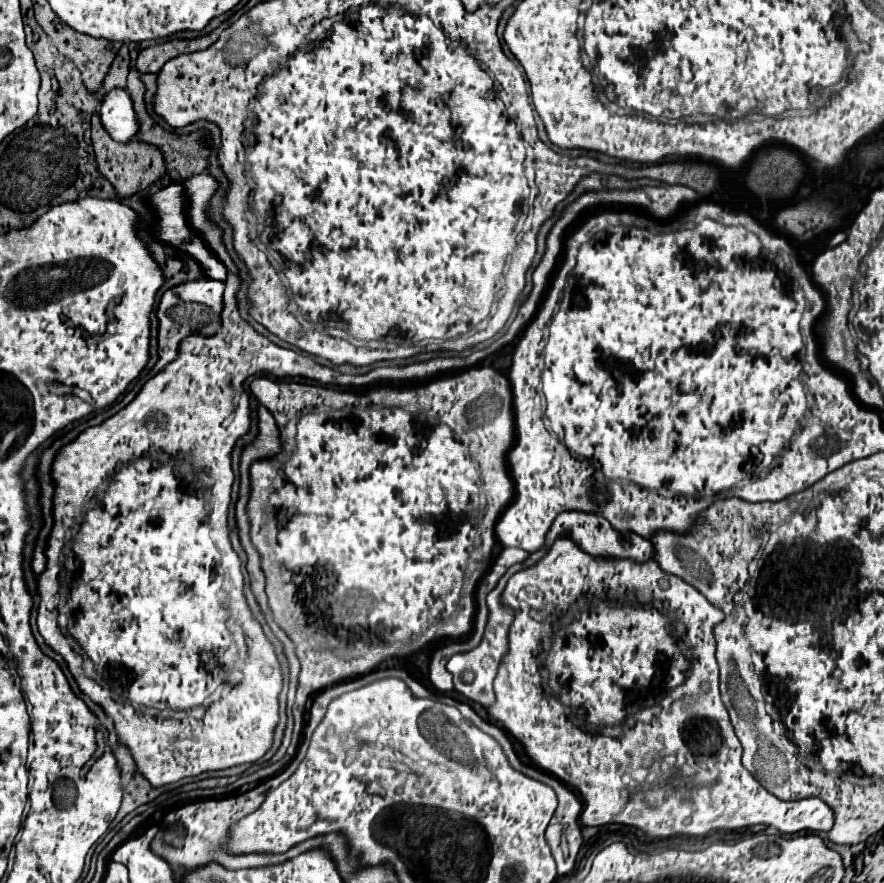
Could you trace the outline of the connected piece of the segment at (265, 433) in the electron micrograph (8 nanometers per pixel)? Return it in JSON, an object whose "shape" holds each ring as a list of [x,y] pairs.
{"shape":[[[259,406],[257,408],[257,418],[259,418],[257,436],[251,444],[247,444],[241,450],[239,496],[243,496],[245,500],[249,496],[249,466],[251,466],[249,462],[257,460],[257,458],[263,458],[263,456],[275,456],[279,452],[279,430],[275,426],[275,420],[273,420],[271,412],[265,406]]]}

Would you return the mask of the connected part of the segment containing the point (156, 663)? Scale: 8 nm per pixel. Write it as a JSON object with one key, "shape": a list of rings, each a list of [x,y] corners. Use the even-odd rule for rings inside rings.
{"shape":[[[683,184],[641,186],[641,188],[625,190],[625,192],[605,190],[605,192],[585,192],[585,194],[581,194],[577,200],[573,200],[569,206],[565,206],[565,210],[561,212],[559,220],[557,220],[557,222],[553,224],[553,228],[549,230],[547,240],[545,240],[545,254],[543,254],[539,266],[537,266],[535,272],[533,272],[533,290],[531,290],[531,294],[527,296],[527,300],[519,306],[519,312],[517,312],[513,324],[509,326],[509,330],[507,330],[499,340],[495,340],[491,346],[487,346],[487,348],[483,348],[483,350],[479,350],[479,352],[473,352],[473,354],[467,356],[467,358],[461,358],[461,356],[441,358],[441,356],[437,356],[437,358],[431,358],[431,360],[425,360],[425,362],[413,362],[413,364],[405,364],[405,366],[381,366],[381,368],[369,370],[367,374],[341,374],[341,372],[337,372],[337,370],[333,370],[333,368],[329,368],[329,366],[321,366],[321,364],[313,362],[311,358],[305,358],[305,356],[297,354],[295,350],[287,350],[287,348],[281,348],[281,346],[273,344],[271,340],[267,340],[265,336],[261,336],[261,334],[251,326],[251,322],[247,322],[247,320],[241,318],[241,314],[239,314],[239,304],[233,304],[233,302],[231,302],[231,304],[225,304],[225,310],[223,310],[223,332],[221,332],[221,334],[211,336],[211,338],[189,336],[187,340],[183,340],[183,342],[181,342],[179,358],[177,358],[175,362],[171,362],[169,366],[165,366],[165,370],[161,370],[155,378],[147,380],[145,386],[141,388],[141,392],[137,394],[137,398],[135,398],[129,406],[125,406],[121,412],[117,412],[115,416],[111,416],[109,420],[105,420],[105,422],[99,424],[97,428],[89,428],[87,432],[79,434],[77,440],[73,440],[71,444],[67,444],[67,446],[59,452],[59,456],[55,458],[55,464],[53,464],[53,480],[55,480],[55,528],[53,528],[53,532],[51,532],[49,548],[47,548],[47,570],[39,576],[39,582],[37,582],[37,590],[39,590],[39,594],[41,594],[39,614],[37,614],[37,628],[39,628],[41,636],[45,638],[45,642],[47,642],[55,652],[59,652],[59,654],[67,660],[69,670],[71,670],[71,674],[75,676],[79,688],[81,688],[91,700],[95,700],[97,704],[101,704],[101,706],[105,708],[107,714],[113,716],[113,720],[115,720],[115,728],[117,728],[117,732],[119,732],[119,740],[131,748],[131,754],[133,754],[133,758],[135,758],[135,762],[137,762],[139,772],[151,782],[151,786],[171,784],[171,782],[177,782],[177,780],[181,780],[181,778],[197,776],[203,772],[209,772],[209,770],[223,770],[223,768],[231,768],[231,766],[237,766],[237,764],[251,764],[251,762],[259,760],[259,758],[269,750],[271,740],[273,740],[273,730],[275,730],[275,726],[277,726],[277,722],[279,722],[279,698],[277,698],[277,696],[279,696],[279,690],[281,690],[281,672],[279,672],[279,664],[277,664],[277,655],[262,627],[259,626],[258,621],[255,620],[250,609],[247,608],[245,598],[243,598],[243,594],[241,594],[241,586],[243,586],[243,580],[241,580],[241,564],[233,564],[233,562],[227,562],[227,560],[225,560],[225,558],[227,558],[225,554],[229,554],[229,558],[231,558],[231,554],[233,554],[233,550],[231,550],[231,546],[229,546],[229,538],[227,538],[227,506],[229,506],[229,494],[231,494],[231,484],[233,484],[233,470],[231,470],[231,458],[229,458],[229,454],[231,454],[231,448],[233,448],[235,440],[237,440],[239,436],[243,436],[243,434],[249,430],[249,396],[247,396],[247,392],[243,390],[243,382],[245,382],[245,378],[251,376],[251,374],[269,374],[269,376],[275,376],[275,378],[285,378],[285,376],[305,376],[305,378],[317,380],[317,382],[321,382],[321,384],[335,384],[335,386],[355,386],[355,388],[361,388],[361,386],[373,386],[373,384],[377,384],[377,382],[407,382],[407,380],[409,380],[409,382],[421,382],[421,380],[429,380],[431,376],[437,376],[437,374],[441,374],[441,372],[463,370],[463,368],[471,368],[471,366],[475,366],[475,364],[493,364],[493,368],[499,368],[503,374],[509,374],[509,364],[511,364],[511,356],[513,356],[515,344],[517,344],[517,340],[519,340],[519,332],[521,332],[521,330],[527,326],[527,322],[535,316],[535,312],[537,312],[537,308],[539,308],[539,302],[541,302],[541,298],[543,298],[547,286],[551,284],[551,280],[553,280],[557,268],[559,268],[557,258],[559,258],[559,254],[561,254],[561,250],[563,250],[563,238],[571,232],[571,228],[575,226],[575,222],[581,220],[581,216],[585,216],[589,210],[595,210],[595,208],[599,208],[599,206],[639,206],[639,208],[645,208],[649,214],[657,216],[657,218],[669,218],[669,216],[677,214],[679,210],[683,210],[683,208],[687,208],[687,206],[691,206],[691,204],[697,204],[699,200],[701,200],[701,198],[697,196],[697,192],[693,192],[693,188],[685,188]],[[155,450],[161,454],[161,456],[157,454],[157,458],[161,460],[161,464],[167,464],[167,468],[161,466],[161,464],[155,466]],[[181,462],[187,462],[187,464],[193,468],[193,472],[203,470],[203,472],[211,478],[211,488],[209,488],[211,494],[209,494],[207,500],[203,498],[203,486],[195,486],[195,484],[199,484],[199,482],[195,482],[195,480],[187,480],[187,478],[183,478],[183,476],[179,474],[177,468],[183,466]],[[109,476],[113,476],[113,480],[111,480],[111,486],[109,486],[107,496],[101,500],[99,506],[89,506],[89,510],[87,510],[87,514],[85,514],[85,508],[87,508],[89,500],[97,494],[99,486],[101,486]],[[77,524],[81,524],[81,528],[79,528],[79,532],[77,532],[77,536],[75,536],[75,540],[73,540],[73,544],[71,544],[71,550],[69,550],[69,554],[67,554],[67,558],[65,558],[65,556],[63,556],[65,532],[67,532],[69,528],[77,526]],[[61,560],[65,560],[65,580],[63,580],[63,598],[65,598],[65,602],[63,602],[61,612],[59,612],[59,624],[61,624],[63,628],[67,628],[67,632],[71,632],[71,634],[77,638],[77,642],[81,644],[81,652],[83,652],[83,654],[97,666],[97,674],[99,674],[99,678],[101,678],[103,682],[129,684],[127,690],[125,690],[125,698],[127,698],[129,702],[135,702],[135,704],[151,704],[153,708],[159,708],[159,710],[163,710],[165,706],[191,708],[191,706],[203,704],[205,698],[211,694],[211,688],[207,688],[207,682],[209,682],[207,678],[213,678],[213,676],[217,674],[215,666],[211,666],[211,662],[217,662],[217,658],[209,658],[209,656],[213,656],[215,646],[223,646],[223,642],[229,640],[229,634],[231,634],[233,646],[237,648],[237,651],[241,651],[241,654],[243,654],[243,660],[241,660],[241,664],[243,665],[241,672],[243,676],[241,676],[242,680],[239,680],[237,684],[223,684],[223,688],[225,688],[225,698],[221,696],[217,702],[211,704],[211,708],[213,708],[213,716],[207,716],[207,714],[211,714],[211,712],[209,712],[209,708],[205,708],[205,714],[203,714],[201,720],[197,720],[197,718],[185,718],[185,720],[157,720],[157,718],[153,718],[153,722],[147,724],[147,720],[143,720],[143,712],[141,712],[141,708],[133,708],[133,704],[117,704],[117,702],[109,696],[109,690],[107,690],[101,682],[95,682],[93,678],[85,676],[83,664],[85,664],[87,658],[85,658],[81,652],[77,652],[77,648],[73,648],[71,642],[67,642],[65,632],[61,632],[61,626],[57,624],[59,590],[61,590],[59,586],[61,586],[61,576],[63,576],[63,572],[61,572]]]}

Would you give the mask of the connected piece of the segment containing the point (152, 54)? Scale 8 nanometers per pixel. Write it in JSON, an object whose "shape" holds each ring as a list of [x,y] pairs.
{"shape":[[[205,36],[191,38],[191,40],[169,40],[157,46],[149,46],[141,50],[141,54],[137,56],[137,70],[139,72],[159,72],[167,60],[179,54],[197,52],[203,48],[205,48]]]}

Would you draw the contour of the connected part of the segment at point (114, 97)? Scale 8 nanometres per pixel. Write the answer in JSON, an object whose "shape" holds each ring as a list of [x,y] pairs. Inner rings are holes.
{"shape":[[[115,88],[115,90],[107,92],[103,96],[99,114],[101,114],[101,122],[111,138],[115,138],[121,144],[129,144],[129,142],[137,140],[139,120],[137,120],[131,96],[125,90]]]}

